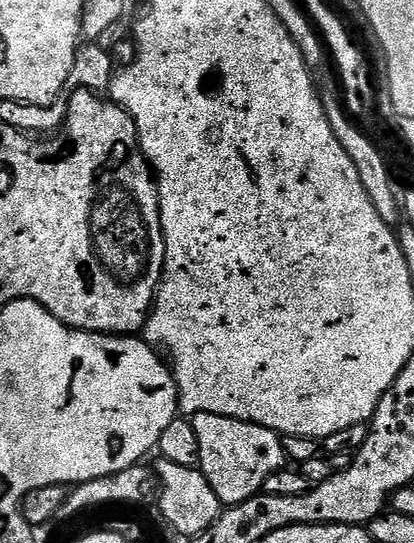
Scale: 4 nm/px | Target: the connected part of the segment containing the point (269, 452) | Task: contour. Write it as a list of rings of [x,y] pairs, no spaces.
[[[198,413],[191,416],[194,433],[198,433],[199,471],[210,481],[210,489],[218,493],[225,508],[237,507],[242,501],[261,494],[266,477],[285,470],[285,440],[262,425],[222,417],[218,413]]]

